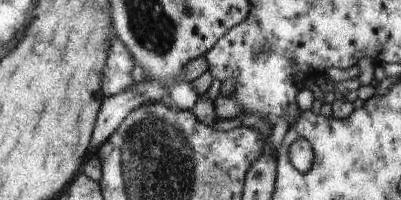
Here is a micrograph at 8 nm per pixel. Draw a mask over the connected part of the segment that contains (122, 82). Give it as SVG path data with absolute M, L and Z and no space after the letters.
M115 33L112 34L108 52L110 52L110 56L107 58L108 66L104 66L104 68L108 68L108 74L103 72L103 90L104 94L110 97L121 94L133 86L135 81L132 79L131 73L135 67L135 60L132 60L127 46Z

